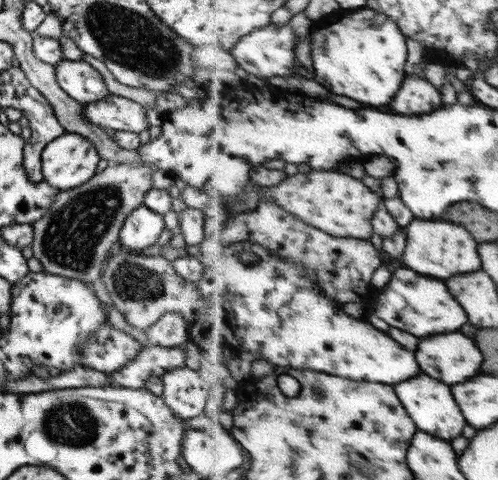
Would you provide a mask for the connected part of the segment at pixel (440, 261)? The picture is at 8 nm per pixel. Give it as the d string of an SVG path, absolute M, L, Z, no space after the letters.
M415 220L407 230L409 241L404 263L408 268L436 278L452 278L482 268L480 244L464 226L450 222L434 222L434 220Z

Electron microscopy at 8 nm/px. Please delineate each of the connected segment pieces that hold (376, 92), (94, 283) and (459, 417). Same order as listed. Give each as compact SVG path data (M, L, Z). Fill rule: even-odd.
M370 8L356 10L356 14L346 16L336 24L320 24L311 39L318 80L332 86L336 94L350 96L370 106L386 106L392 104L402 90L410 56L408 36L388 13Z
M108 164L99 174L95 174L86 183L70 190L59 191L44 216L32 224L34 240L32 249L34 258L38 259L44 267L44 272L64 276L72 280L80 280L88 284L96 293L98 300L109 306L113 305L112 299L104 288L100 271L107 262L107 254L114 243L119 240L119 230L125 218L143 204L146 193L153 188L153 174L156 170L148 165L135 164Z
M424 374L424 376L418 376L416 380L408 380L408 382L398 384L396 390L400 392L400 398L404 400L404 406L408 408L408 412L412 412L412 418L416 418L416 422L420 424L420 430L432 432L444 440L450 440L450 438L454 440L464 434L468 420L466 420L460 404L454 398L452 386Z

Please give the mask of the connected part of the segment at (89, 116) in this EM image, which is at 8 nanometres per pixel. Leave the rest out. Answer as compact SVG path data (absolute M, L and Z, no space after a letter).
M108 95L97 102L84 104L85 119L96 126L115 131L135 132L149 128L146 109L133 100Z

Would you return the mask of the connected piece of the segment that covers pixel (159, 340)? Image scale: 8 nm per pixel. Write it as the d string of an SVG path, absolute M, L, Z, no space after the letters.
M179 314L163 315L156 325L145 329L149 345L159 347L180 347L189 344L190 324Z

